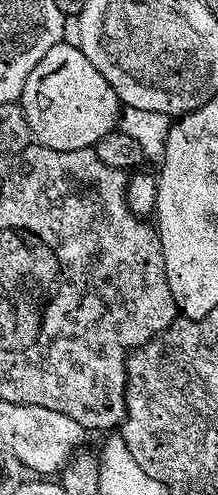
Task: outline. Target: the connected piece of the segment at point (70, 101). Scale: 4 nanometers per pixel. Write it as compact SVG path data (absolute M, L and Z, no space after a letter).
M62 42L51 46L43 58L39 58L39 66L31 70L27 82L23 86L23 94L19 101L25 111L27 122L33 131L33 140L38 144L47 146L51 150L83 150L93 148L103 134L114 131L118 127L123 105L121 99L115 94L113 87L91 66L91 62L81 53L76 43Z

